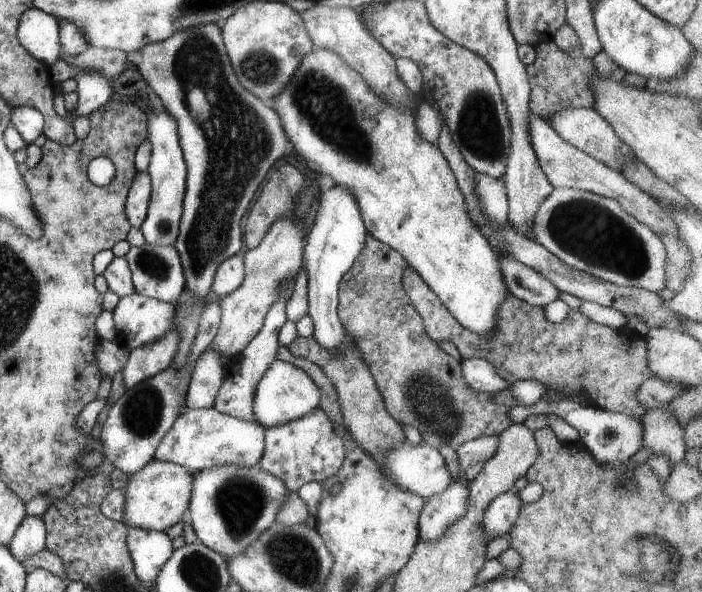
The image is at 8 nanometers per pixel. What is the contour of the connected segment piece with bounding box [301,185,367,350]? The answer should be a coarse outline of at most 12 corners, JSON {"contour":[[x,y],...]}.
{"contour":[[346,185],[318,195],[304,238],[310,337],[348,339],[338,284],[367,230]]}

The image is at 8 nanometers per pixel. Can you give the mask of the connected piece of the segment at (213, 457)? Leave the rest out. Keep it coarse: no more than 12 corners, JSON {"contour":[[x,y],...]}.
{"contour":[[185,408],[152,458],[194,475],[256,466],[264,427]]}

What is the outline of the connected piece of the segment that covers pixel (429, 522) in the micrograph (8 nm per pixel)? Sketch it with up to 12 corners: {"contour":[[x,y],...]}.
{"contour":[[451,481],[425,499],[418,538],[441,538],[467,512],[465,484]]}

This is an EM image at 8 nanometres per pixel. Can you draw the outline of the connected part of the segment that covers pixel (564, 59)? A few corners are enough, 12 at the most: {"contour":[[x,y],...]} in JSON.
{"contour":[[553,41],[524,66],[533,115],[594,106],[592,60]]}

